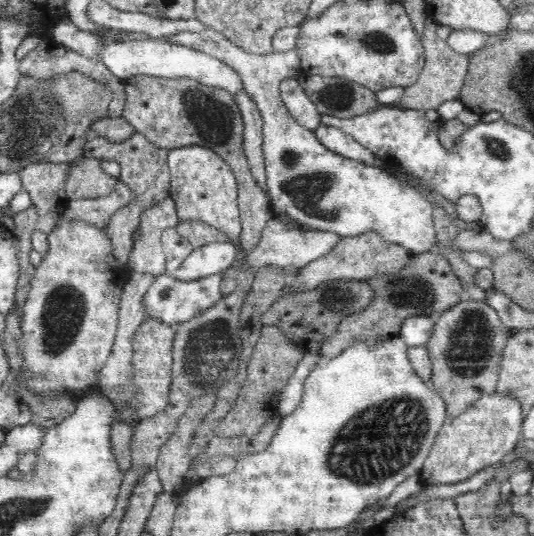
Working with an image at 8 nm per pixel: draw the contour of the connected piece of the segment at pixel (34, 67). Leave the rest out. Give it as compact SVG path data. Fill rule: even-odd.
M52 36L50 38L40 38L41 42L34 50L19 61L20 75L31 75L36 79L54 79L54 77L64 75L64 73L79 71L80 73L87 75L90 79L102 81L104 85L107 85L111 89L113 97L112 101L109 103L109 110L107 111L106 116L112 118L121 117L126 101L125 84L123 83L123 80L116 77L106 65L103 64L100 58L84 58L82 55L72 51L72 49L68 49L61 43L58 43Z

